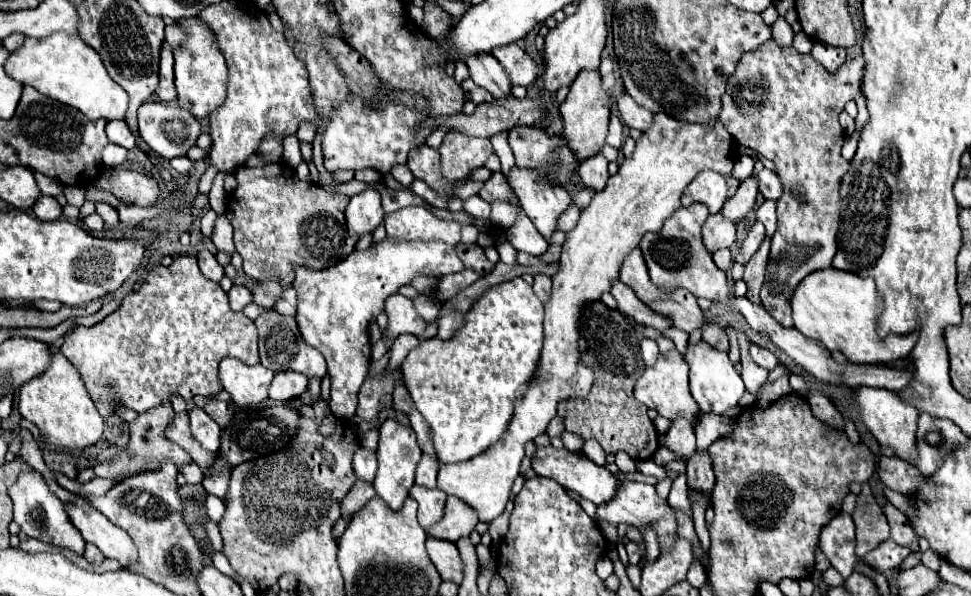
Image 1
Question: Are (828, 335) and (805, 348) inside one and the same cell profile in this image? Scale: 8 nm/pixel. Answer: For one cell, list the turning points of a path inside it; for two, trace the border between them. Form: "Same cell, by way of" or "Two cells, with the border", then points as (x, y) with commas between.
Two cells, with the border (794, 328), (803, 333), (805, 337), (820, 341), (820, 344), (823, 344), (824, 348), (827, 348), (830, 352)

